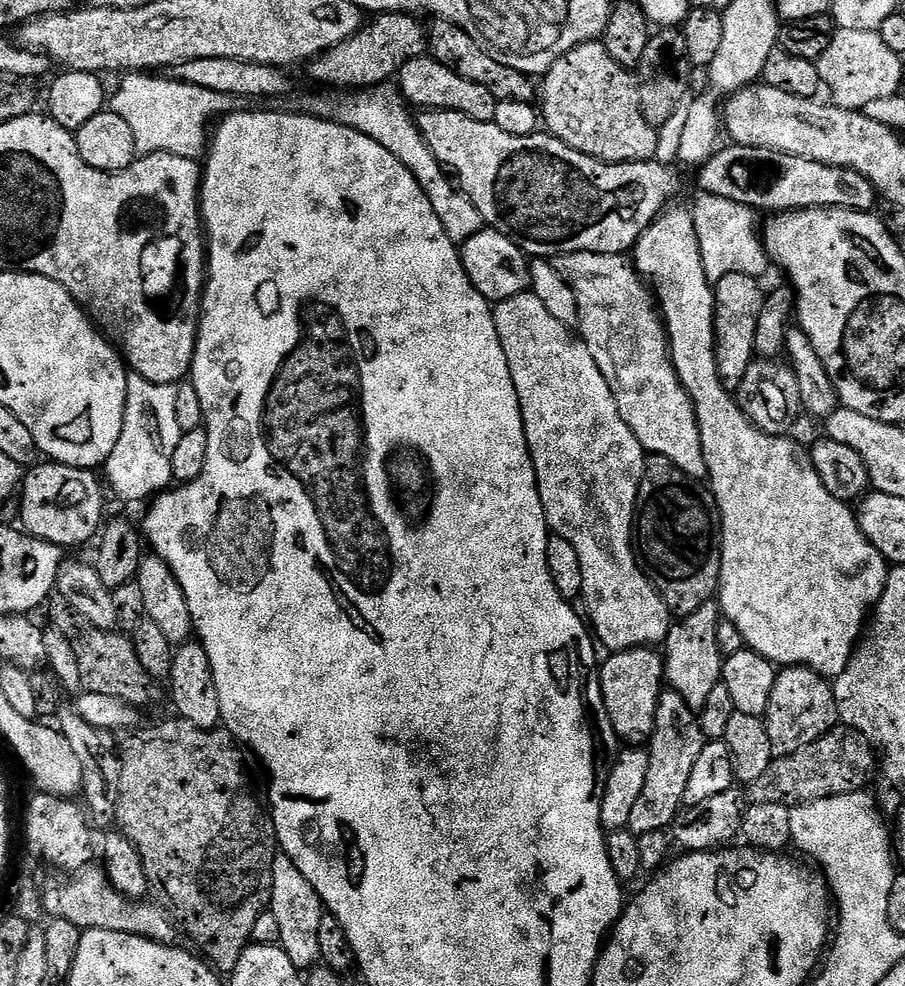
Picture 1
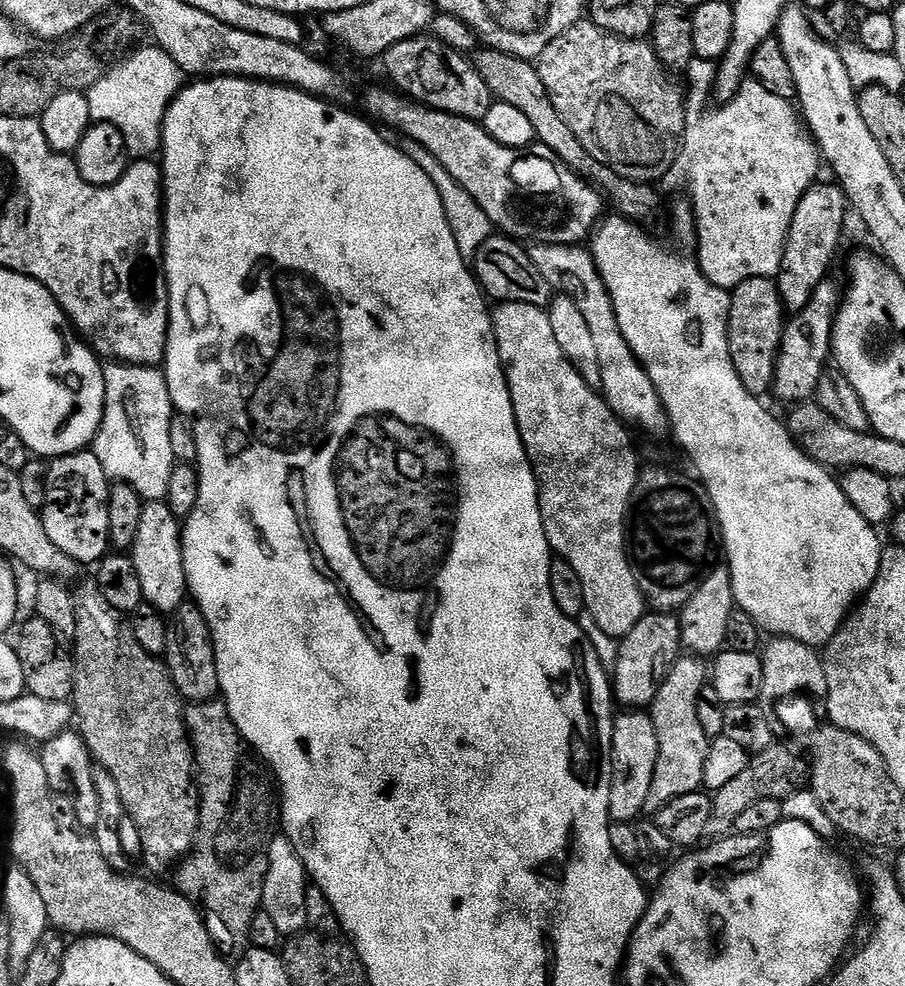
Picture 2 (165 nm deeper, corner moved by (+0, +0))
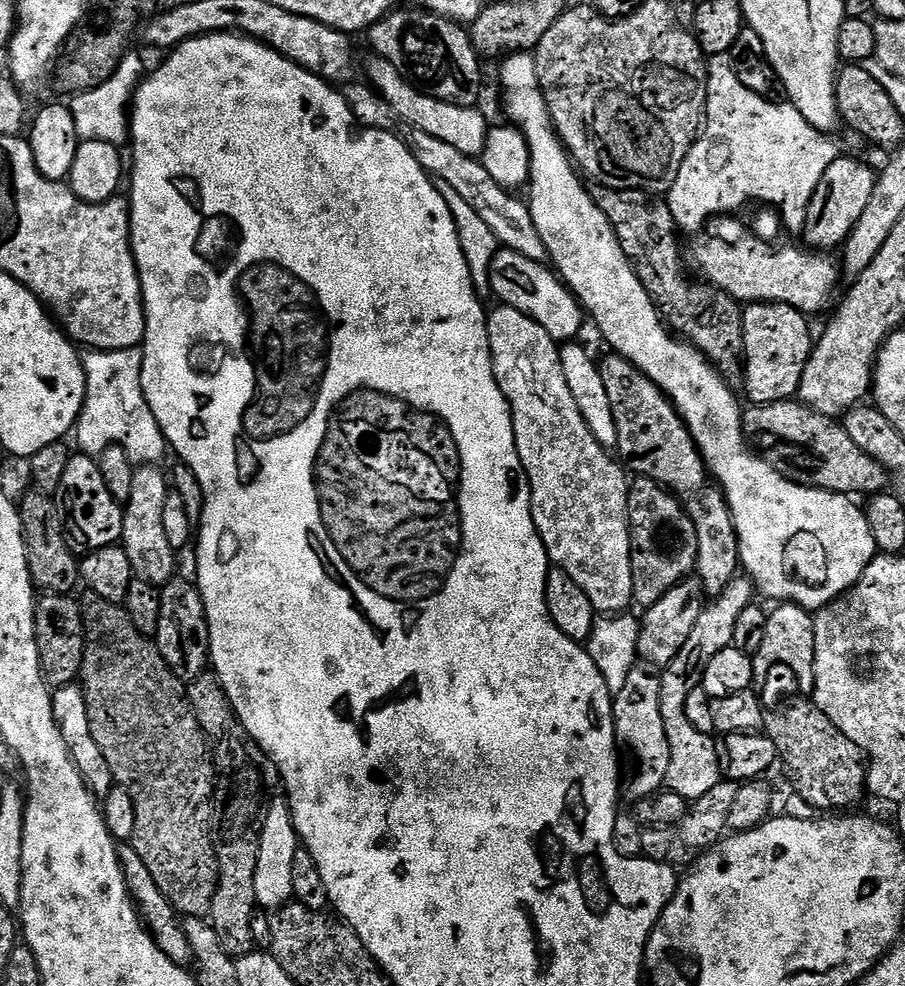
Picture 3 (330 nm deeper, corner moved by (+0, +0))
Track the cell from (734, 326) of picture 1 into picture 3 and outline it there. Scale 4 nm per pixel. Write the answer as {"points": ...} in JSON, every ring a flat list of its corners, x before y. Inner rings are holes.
{"points":[[752,302,744,308,742,330,744,331,744,378,742,389,749,396,752,404,773,404,783,400,791,400,799,393,802,382,802,370,806,370,806,362,812,357,814,332,808,325,809,317,789,304,771,302]]}

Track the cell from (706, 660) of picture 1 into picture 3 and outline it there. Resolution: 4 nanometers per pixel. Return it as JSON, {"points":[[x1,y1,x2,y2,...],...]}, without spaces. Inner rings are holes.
{"points":[[608,354,599,365,606,395,610,397,610,410,614,410,614,426,618,426,615,451,620,452,623,467,636,476,649,476,680,501,690,522,694,522,698,538,695,571,698,583,705,597,720,596,742,568,738,534,723,488,712,479,712,473,704,465,684,419,654,381,646,378,646,374,639,372,630,361,615,354]]}

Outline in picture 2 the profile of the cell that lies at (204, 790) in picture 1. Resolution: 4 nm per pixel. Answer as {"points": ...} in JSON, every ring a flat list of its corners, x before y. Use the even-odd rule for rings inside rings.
{"points":[[223,699,189,703,184,709,184,725,188,727,188,738,192,741,194,784,197,789,204,788,204,793,201,791,198,796,200,825,196,830,196,842,191,853,179,861,175,869,174,887,200,909,220,955,239,958,250,947,250,922,254,914,262,911,264,903,264,879,268,873,270,842,274,835,272,827,278,824,278,792,269,769,234,726]]}

